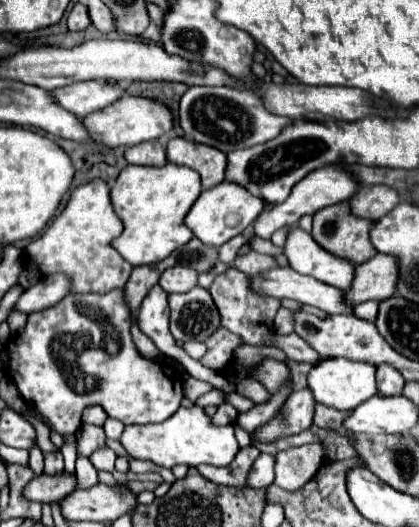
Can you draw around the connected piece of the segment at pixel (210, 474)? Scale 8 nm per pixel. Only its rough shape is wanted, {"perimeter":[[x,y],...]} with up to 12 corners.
{"perimeter":[[250,445],[226,467],[198,465],[204,479],[248,487],[248,471],[260,457]]}

